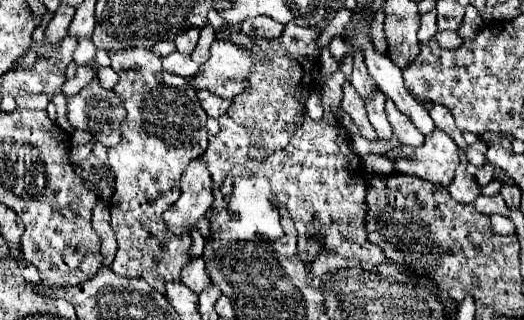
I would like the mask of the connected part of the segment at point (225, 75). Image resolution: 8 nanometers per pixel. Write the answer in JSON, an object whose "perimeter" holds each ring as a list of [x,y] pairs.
{"perimeter":[[[214,40],[210,58],[204,62],[188,84],[196,90],[210,90],[220,98],[234,98],[244,90],[246,78],[252,70],[252,56],[226,40]]]}

